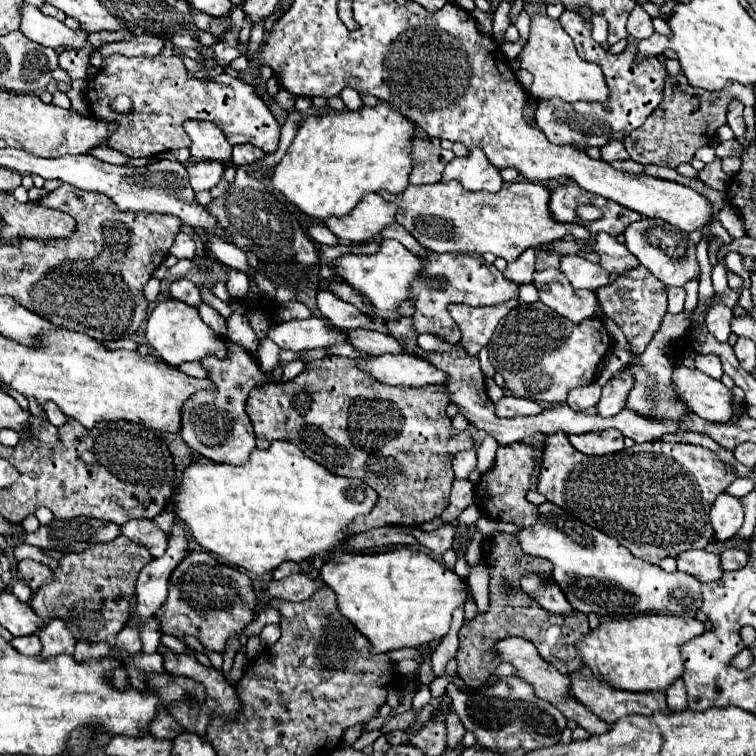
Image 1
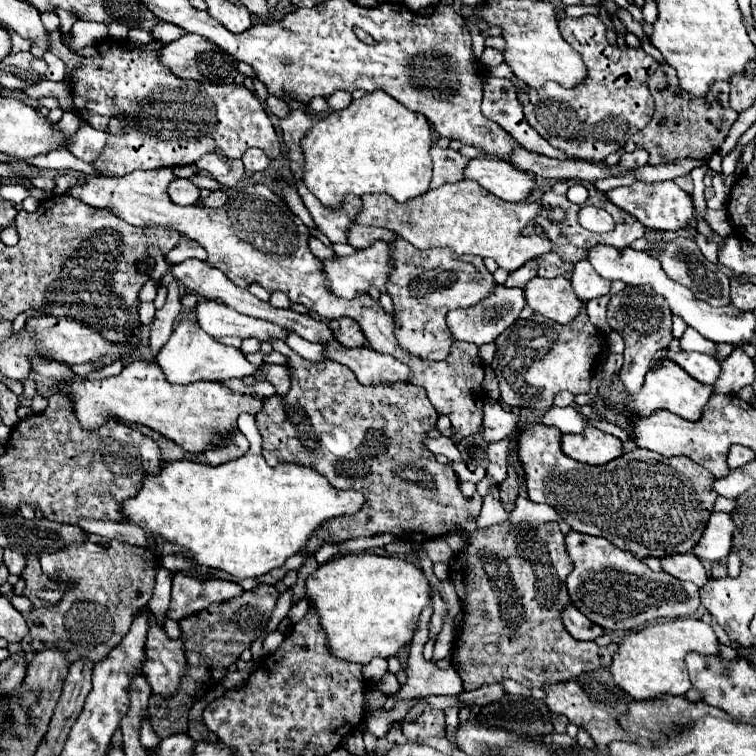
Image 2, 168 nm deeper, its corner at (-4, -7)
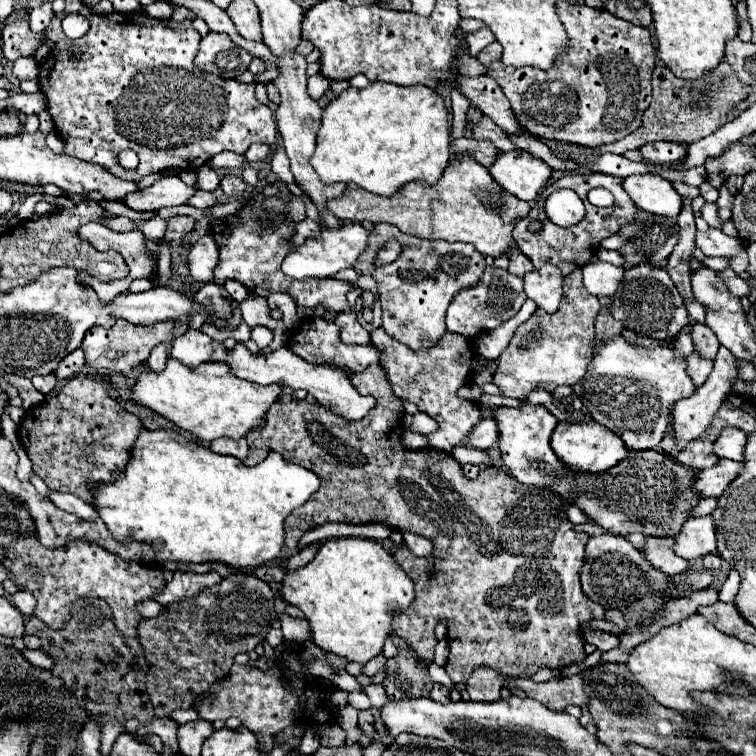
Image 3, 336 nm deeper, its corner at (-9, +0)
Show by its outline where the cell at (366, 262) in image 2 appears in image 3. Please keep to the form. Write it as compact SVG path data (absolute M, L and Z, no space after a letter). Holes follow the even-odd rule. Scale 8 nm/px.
M359 222L347 224L343 228L329 228L329 230L323 230L321 236L309 238L303 246L293 250L283 260L283 272L291 278L297 278L297 280L303 280L307 276L311 276L311 278L331 278L337 272L351 268L359 260L359 256L367 250L367 244L369 244L369 232Z

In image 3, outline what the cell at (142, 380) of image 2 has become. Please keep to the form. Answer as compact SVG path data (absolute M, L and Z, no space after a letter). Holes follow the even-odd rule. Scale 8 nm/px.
M173 358L167 360L163 372L153 372L153 370L139 372L139 376L135 378L135 384L129 386L129 390L137 404L157 412L159 416L173 422L175 426L179 426L179 428L191 432L195 438L207 440L207 442L213 442L217 438L231 438L231 440L243 438L251 428L255 428L263 422L265 412L281 394L279 384L261 386L261 384L253 384L249 380L241 380L241 378L233 376L229 372L229 366L223 362L207 362L207 364L199 364L195 368L187 368Z

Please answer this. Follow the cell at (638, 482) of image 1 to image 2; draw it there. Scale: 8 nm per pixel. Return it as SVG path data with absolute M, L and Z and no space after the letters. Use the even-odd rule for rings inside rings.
M534 421L522 423L518 425L518 429L520 433L516 439L516 449L518 461L524 469L524 481L530 501L552 505L574 531L604 537L620 549L632 551L632 555L636 555L638 559L644 559L648 555L662 557L672 553L688 553L702 537L702 529L712 513L712 503L718 495L710 491L714 475L710 475L710 471L706 471L704 467L698 467L694 461L686 457L668 459L648 449L632 449L630 453L624 453L606 465L582 465L562 453L562 433L556 427Z

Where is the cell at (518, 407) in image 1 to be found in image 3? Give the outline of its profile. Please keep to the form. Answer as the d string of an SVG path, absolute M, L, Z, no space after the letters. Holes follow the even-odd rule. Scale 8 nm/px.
M483 418L475 428L473 432L469 434L469 444L473 448L479 448L479 450L487 450L491 448L495 442L497 442L497 434L499 434L499 428L495 424L493 418Z

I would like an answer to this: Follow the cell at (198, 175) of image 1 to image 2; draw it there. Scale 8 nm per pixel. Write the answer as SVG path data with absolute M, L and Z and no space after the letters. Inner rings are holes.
M174 179L168 187L168 197L178 205L192 205L200 197L200 189L190 179Z

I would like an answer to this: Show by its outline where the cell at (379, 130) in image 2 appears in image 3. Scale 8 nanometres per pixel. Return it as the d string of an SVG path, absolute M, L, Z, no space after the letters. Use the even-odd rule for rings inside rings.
M371 82L367 88L349 88L325 110L317 132L317 150L311 166L323 184L355 182L361 188L393 196L409 182L435 184L449 162L447 106L443 96L425 86L403 88Z

